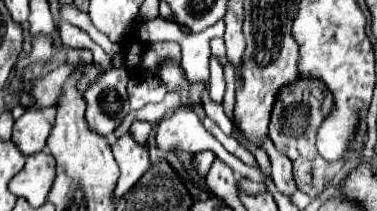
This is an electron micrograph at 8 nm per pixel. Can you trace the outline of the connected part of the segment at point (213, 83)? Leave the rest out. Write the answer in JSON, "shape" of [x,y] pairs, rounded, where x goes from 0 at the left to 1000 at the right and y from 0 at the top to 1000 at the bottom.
{"shape":[[[568,265],[557,275],[557,351],[562,351],[562,370],[557,370],[557,455],[562,455],[573,483],[584,483],[589,455],[594,455],[599,398],[594,398],[589,313],[578,303],[578,284],[573,284]]]}

